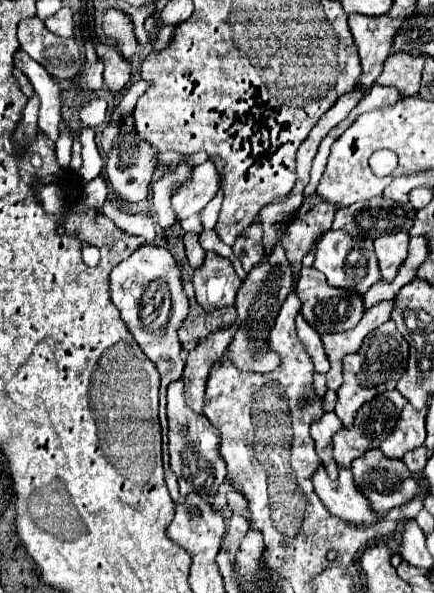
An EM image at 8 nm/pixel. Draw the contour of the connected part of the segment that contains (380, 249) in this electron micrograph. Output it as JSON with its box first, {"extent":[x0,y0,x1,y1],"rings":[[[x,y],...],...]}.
{"extent":[375,231,409,282],"rings":[[[405,231],[391,234],[391,236],[381,236],[375,240],[375,252],[379,258],[379,268],[383,280],[391,282],[397,276],[399,266],[407,258],[409,233]]]}

